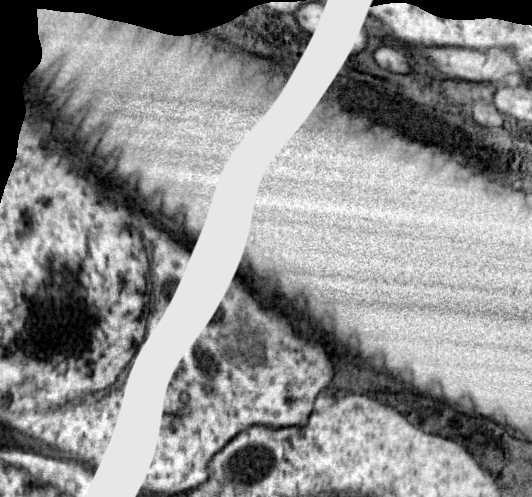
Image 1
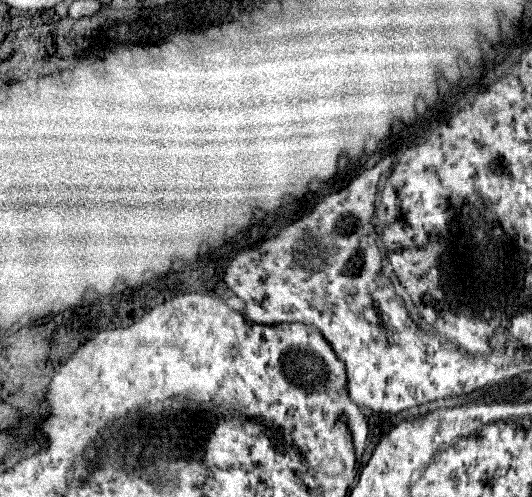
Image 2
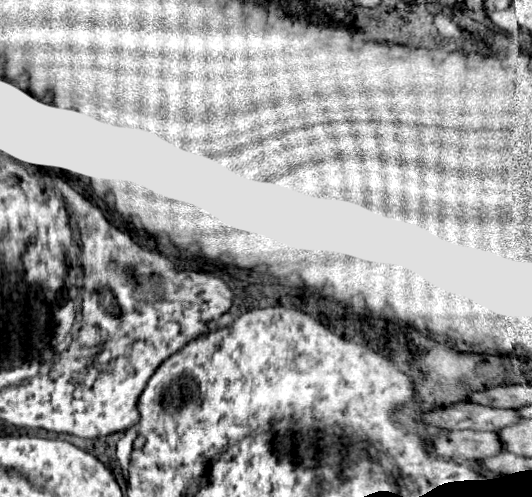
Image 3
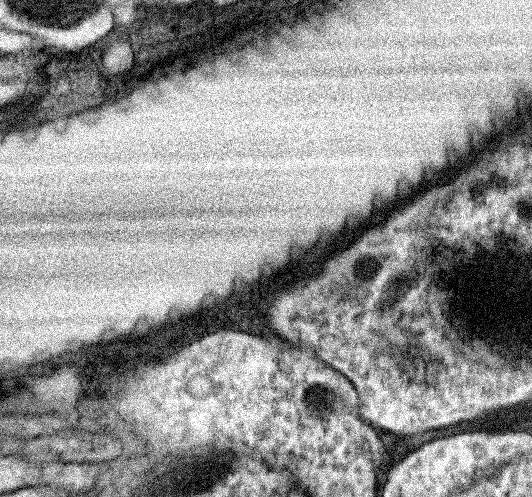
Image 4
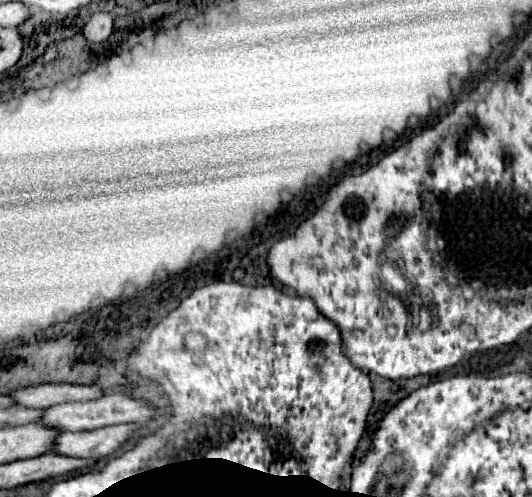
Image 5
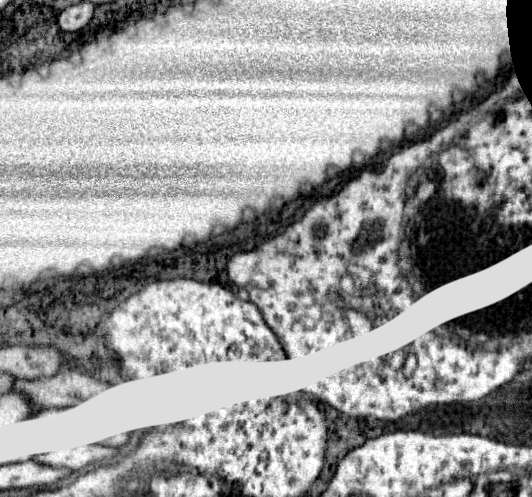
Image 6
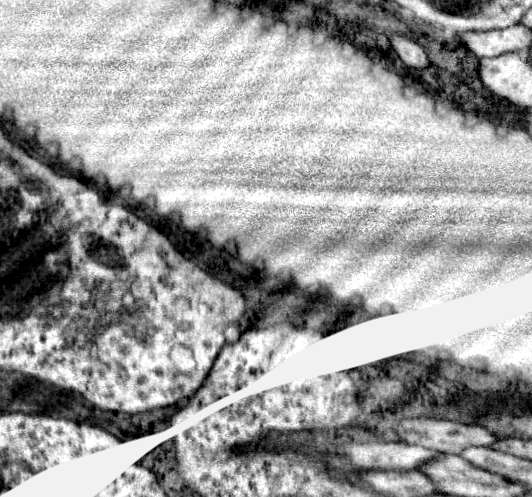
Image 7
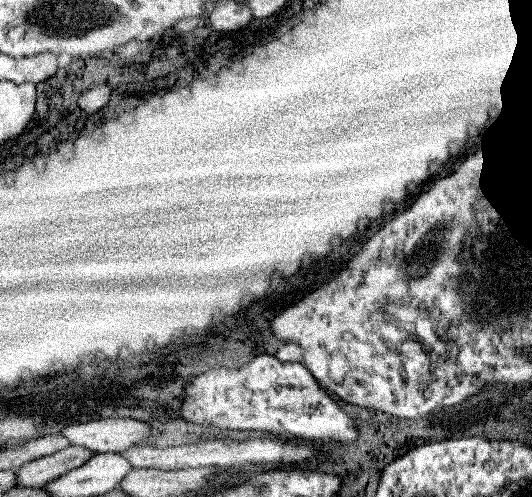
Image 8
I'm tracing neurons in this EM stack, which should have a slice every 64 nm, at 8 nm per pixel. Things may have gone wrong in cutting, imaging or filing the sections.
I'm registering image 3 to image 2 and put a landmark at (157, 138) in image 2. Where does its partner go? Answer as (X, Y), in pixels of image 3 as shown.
(309, 104)

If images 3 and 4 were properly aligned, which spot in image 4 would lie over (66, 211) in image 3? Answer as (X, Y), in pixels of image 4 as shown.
(428, 216)

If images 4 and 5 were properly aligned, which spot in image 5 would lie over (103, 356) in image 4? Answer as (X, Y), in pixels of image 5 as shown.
(95, 322)

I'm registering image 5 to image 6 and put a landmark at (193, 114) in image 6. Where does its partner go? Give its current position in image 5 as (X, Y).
(218, 116)

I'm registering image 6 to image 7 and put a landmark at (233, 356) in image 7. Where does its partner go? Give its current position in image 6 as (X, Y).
(244, 314)

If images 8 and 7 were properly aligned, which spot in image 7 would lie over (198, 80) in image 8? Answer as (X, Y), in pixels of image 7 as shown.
(306, 27)

